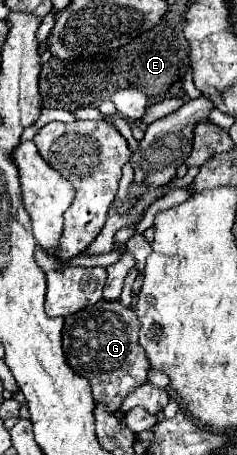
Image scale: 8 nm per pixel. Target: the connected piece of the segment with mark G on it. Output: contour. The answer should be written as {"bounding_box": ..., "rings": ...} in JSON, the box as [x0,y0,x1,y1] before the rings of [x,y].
{"bounding_box":[63,301,149,413],"rings":[[[99,301],[95,307],[85,307],[65,319],[63,327],[63,351],[69,367],[87,377],[97,403],[103,403],[109,413],[121,409],[121,403],[137,387],[147,383],[149,359],[137,343],[139,321],[131,307],[123,307],[121,301]]]}

